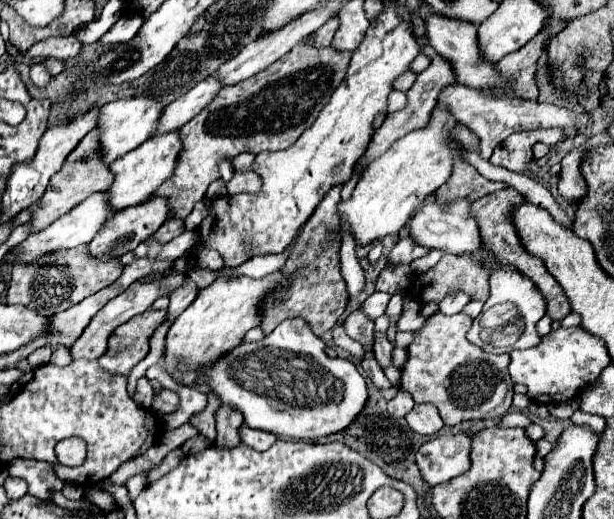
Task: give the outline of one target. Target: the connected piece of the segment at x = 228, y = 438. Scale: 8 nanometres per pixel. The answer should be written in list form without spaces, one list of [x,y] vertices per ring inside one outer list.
[[[220,405],[220,409],[216,411],[216,429],[218,429],[218,437],[214,441],[216,447],[232,447],[238,445],[238,427],[244,423],[242,413],[232,407],[232,405]]]

